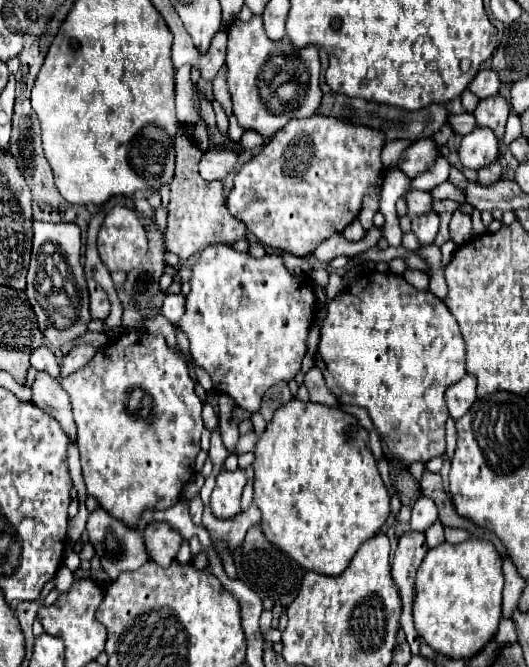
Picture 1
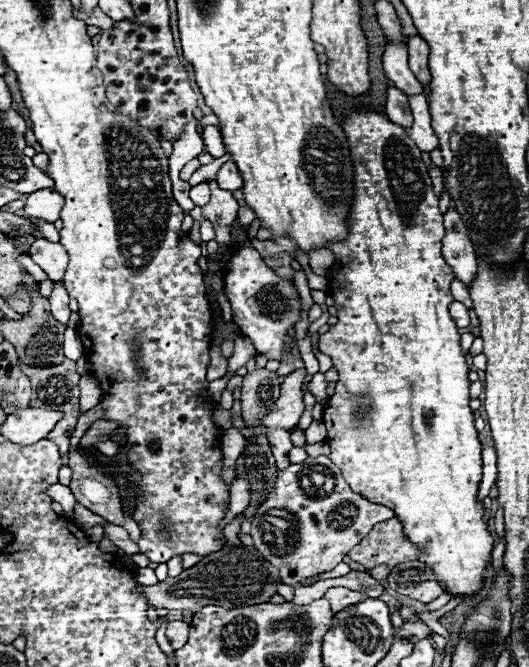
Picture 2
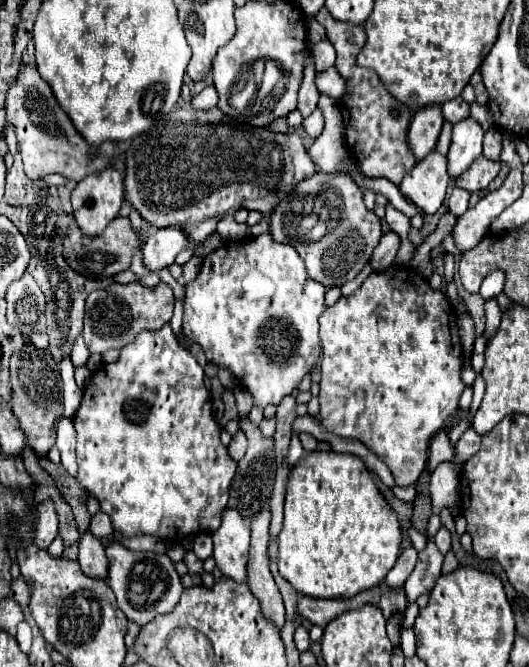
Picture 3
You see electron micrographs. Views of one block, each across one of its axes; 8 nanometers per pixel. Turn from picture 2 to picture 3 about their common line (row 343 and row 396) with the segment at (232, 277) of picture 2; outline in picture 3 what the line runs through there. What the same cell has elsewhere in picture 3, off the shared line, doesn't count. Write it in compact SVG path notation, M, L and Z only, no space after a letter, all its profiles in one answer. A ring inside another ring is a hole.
M264 232L246 242L228 242L204 258L198 278L186 284L182 328L186 338L204 350L208 362L228 368L240 380L252 394L254 406L266 408L268 404L280 404L286 394L292 394L304 374L312 372L320 360L318 318L326 310L324 292L326 288L308 276L298 252L290 244L276 242L270 232Z

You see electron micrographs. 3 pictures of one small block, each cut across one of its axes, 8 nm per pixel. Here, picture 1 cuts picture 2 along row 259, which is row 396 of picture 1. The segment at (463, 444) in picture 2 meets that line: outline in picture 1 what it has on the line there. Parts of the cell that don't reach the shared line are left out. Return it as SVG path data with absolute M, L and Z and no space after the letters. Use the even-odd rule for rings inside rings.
M374 272L370 278L346 288L328 302L320 328L316 366L322 370L328 390L340 404L368 410L370 420L398 462L410 466L412 462L444 456L444 424L448 418L444 392L466 374L466 348L452 312L430 290L416 290L392 272Z

